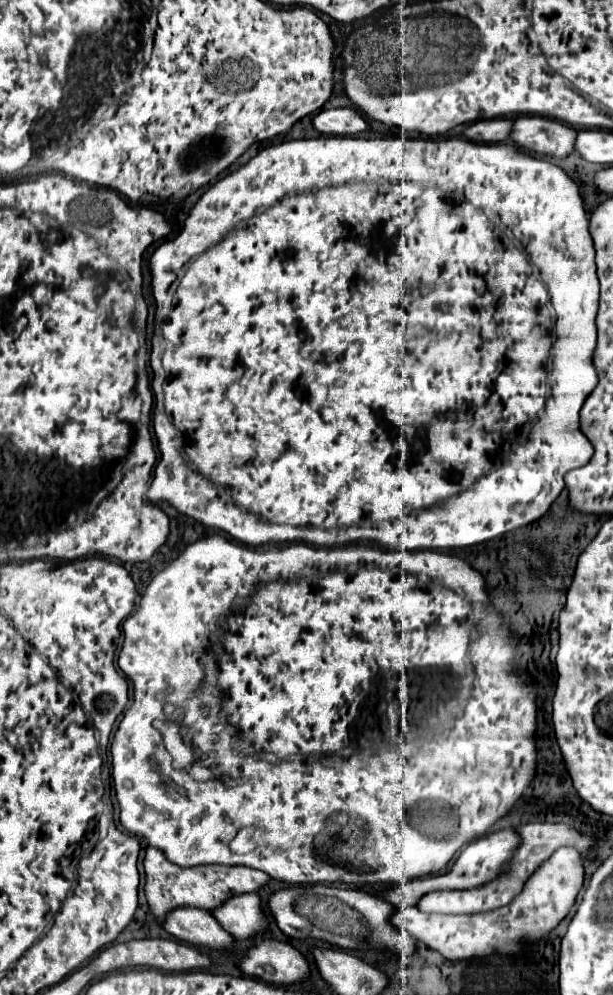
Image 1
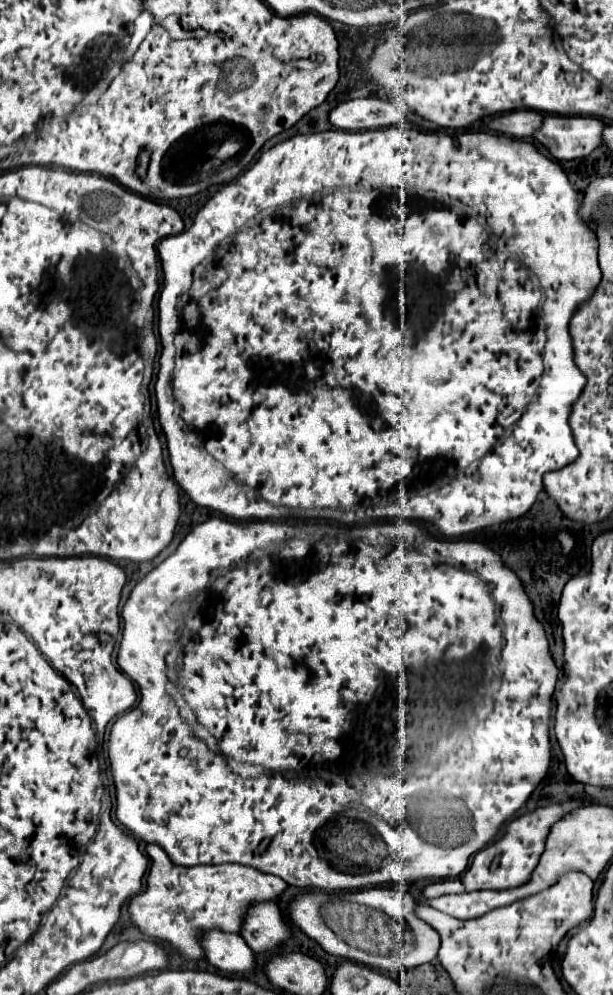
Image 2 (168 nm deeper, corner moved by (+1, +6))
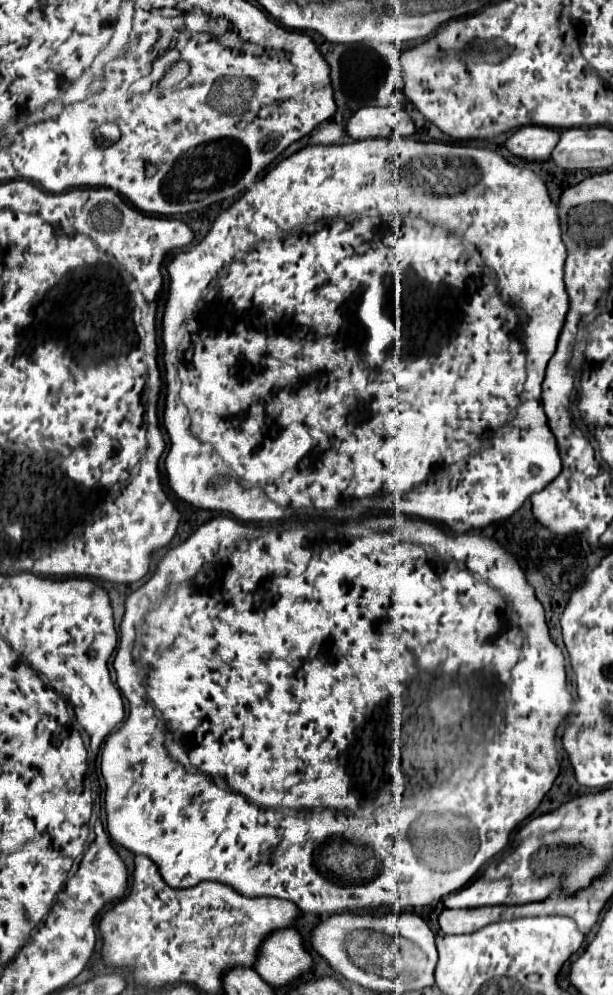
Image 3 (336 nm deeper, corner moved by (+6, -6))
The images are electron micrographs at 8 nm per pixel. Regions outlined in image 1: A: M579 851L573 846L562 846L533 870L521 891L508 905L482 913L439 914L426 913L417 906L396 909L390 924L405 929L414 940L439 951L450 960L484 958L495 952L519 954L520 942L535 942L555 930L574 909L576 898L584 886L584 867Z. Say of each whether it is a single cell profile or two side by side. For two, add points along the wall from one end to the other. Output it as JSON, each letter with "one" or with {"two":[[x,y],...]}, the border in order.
{"A":"one"}

